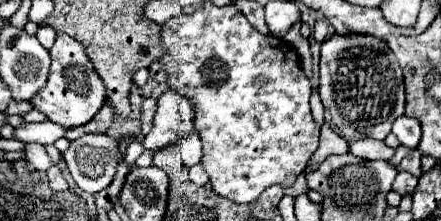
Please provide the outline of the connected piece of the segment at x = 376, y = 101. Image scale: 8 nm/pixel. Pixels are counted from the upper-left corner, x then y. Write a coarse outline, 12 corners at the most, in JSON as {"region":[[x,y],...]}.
{"region":[[385,41],[321,45],[325,121],[345,141],[385,139],[405,115]]}

